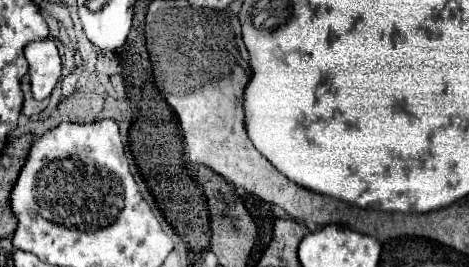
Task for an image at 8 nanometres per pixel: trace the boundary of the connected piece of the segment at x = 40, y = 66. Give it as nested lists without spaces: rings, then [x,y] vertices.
[[[52,39],[32,41],[26,45],[24,55],[30,65],[30,83],[34,99],[44,99],[52,93],[60,79],[60,55]]]

